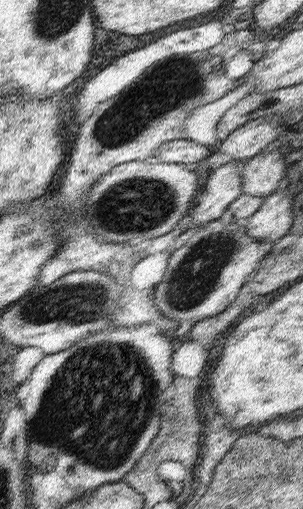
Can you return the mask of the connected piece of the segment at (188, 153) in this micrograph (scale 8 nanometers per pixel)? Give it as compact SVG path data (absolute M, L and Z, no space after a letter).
M181 138L163 144L157 150L155 159L194 166L197 161L208 158L209 155L210 146Z

